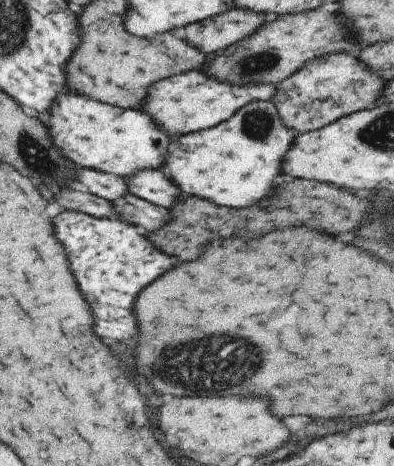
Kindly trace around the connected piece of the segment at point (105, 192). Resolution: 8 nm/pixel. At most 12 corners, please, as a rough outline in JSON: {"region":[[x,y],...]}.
{"region":[[79,167],[72,174],[87,192],[112,202],[128,192],[125,180]]}

